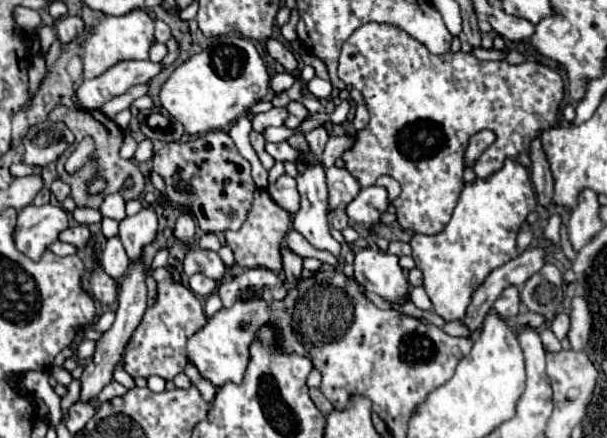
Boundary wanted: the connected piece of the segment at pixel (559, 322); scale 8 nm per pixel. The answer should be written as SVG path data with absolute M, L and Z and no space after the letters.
M557 314L551 324L553 324L553 328L555 328L557 340L563 340L563 338L567 336L567 332L569 332L569 316L567 316L567 314Z

